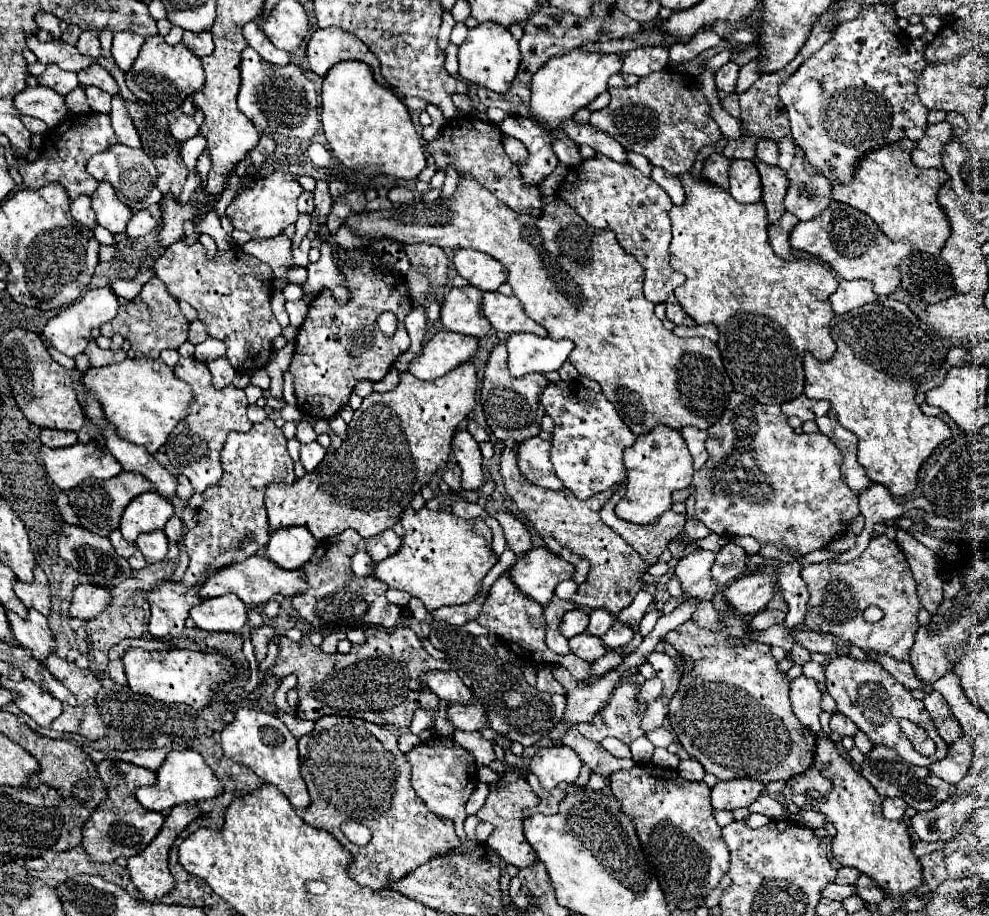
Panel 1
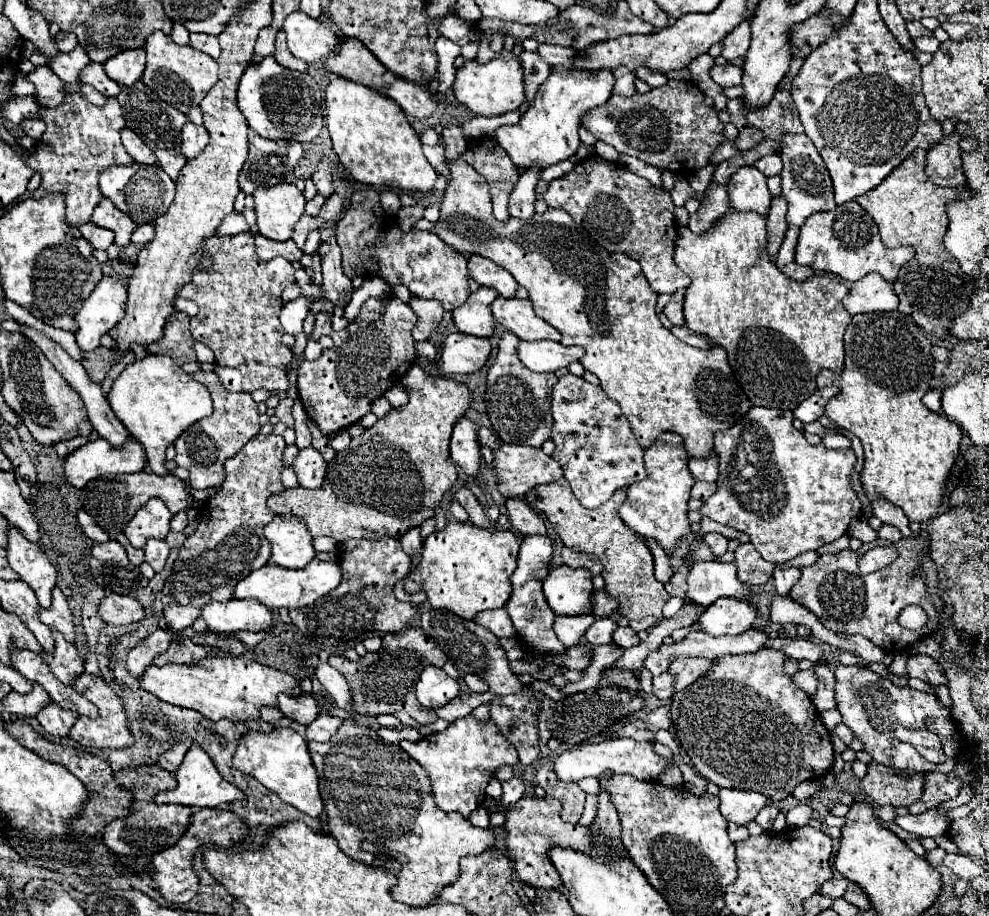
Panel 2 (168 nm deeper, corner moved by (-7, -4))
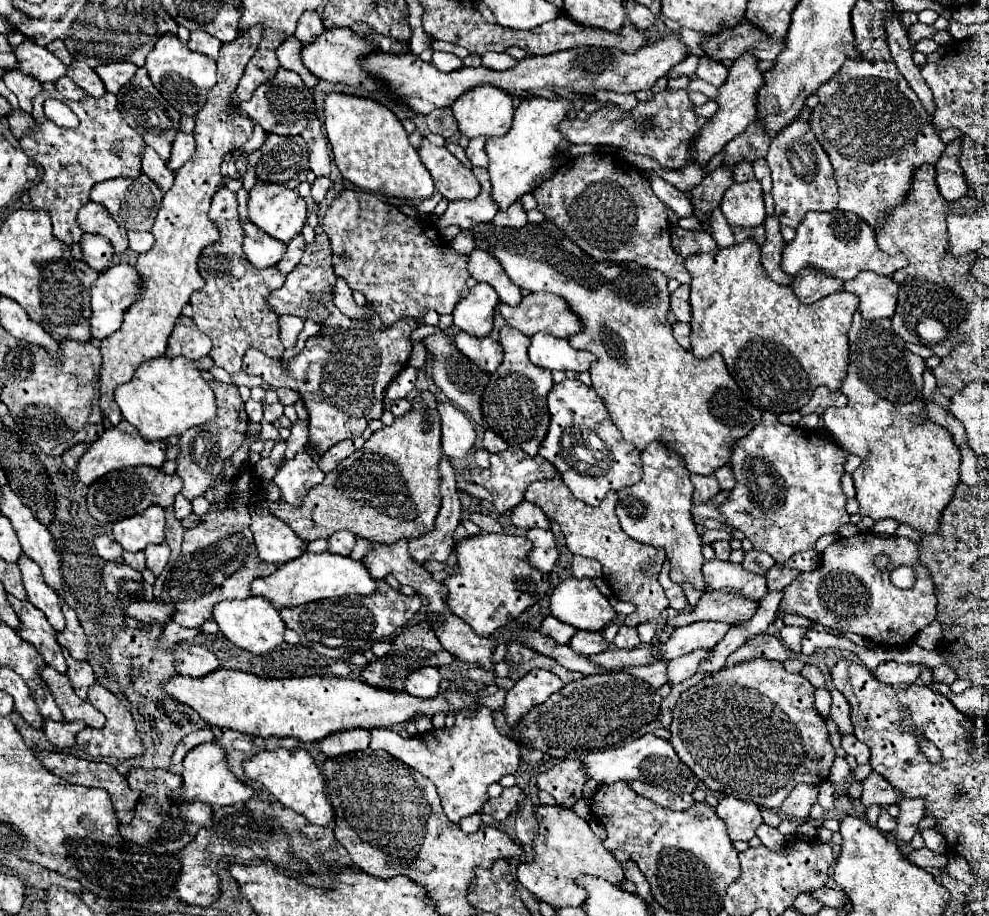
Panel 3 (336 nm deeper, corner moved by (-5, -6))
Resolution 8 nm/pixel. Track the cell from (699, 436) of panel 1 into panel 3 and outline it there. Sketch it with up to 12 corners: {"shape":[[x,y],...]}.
{"shape":[[692,475],[694,495],[692,503],[708,503],[720,485],[716,477]]}

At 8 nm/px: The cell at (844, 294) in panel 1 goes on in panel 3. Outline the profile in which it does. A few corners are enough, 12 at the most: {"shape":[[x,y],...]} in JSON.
{"shape":[[862,271],[844,283],[866,319],[892,317],[900,285]]}

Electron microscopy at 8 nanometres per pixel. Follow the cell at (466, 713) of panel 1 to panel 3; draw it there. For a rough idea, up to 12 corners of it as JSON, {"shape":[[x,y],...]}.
{"shape":[[532,669],[506,695],[506,721],[562,689],[562,679]]}

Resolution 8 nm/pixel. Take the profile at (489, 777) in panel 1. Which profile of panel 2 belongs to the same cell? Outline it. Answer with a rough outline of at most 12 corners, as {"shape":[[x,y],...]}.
{"shape":[[522,777],[502,781],[502,807],[514,803],[526,791]]}

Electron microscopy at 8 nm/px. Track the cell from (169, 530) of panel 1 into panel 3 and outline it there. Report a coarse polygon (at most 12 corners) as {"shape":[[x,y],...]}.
{"shape":[[178,493],[172,505],[174,515],[184,519],[192,513],[192,503]]}

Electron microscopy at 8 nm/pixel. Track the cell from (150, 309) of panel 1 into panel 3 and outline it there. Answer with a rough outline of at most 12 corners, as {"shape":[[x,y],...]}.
{"shape":[[180,315],[166,357],[198,361],[212,341],[190,317]]}

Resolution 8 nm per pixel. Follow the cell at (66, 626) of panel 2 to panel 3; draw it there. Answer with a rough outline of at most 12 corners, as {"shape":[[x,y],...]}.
{"shape":[[70,605],[58,643],[76,661],[88,661],[88,641]]}

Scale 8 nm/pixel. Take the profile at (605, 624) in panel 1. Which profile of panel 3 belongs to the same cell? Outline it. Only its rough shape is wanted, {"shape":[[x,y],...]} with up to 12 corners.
{"shape":[[576,631],[568,645],[578,655],[608,649],[600,633]]}

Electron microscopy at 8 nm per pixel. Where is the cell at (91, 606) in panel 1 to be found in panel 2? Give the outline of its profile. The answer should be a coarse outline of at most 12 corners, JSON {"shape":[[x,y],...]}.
{"shape":[[112,593],[100,601],[104,623],[126,625],[142,619],[134,597]]}

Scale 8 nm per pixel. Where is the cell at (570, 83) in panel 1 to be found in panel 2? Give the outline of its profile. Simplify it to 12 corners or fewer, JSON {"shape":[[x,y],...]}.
{"shape":[[610,69],[552,71],[532,107],[494,139],[524,169],[578,151]]}

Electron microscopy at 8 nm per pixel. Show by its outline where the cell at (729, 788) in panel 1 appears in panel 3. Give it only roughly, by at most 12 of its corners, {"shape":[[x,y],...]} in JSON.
{"shape":[[720,799],[728,835],[750,841],[762,823],[754,803]]}

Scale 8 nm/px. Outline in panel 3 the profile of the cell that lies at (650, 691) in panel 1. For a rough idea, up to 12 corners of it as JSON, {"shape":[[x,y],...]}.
{"shape":[[700,649],[668,661],[670,685],[698,671],[712,653]]}

